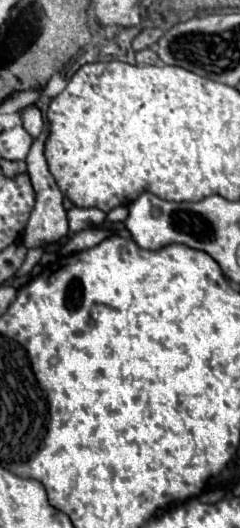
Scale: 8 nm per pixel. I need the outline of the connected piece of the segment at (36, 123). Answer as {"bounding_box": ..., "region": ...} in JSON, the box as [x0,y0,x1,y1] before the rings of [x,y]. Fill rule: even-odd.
{"bounding_box":[21,106,44,138],"region":[[[31,106],[31,108],[25,108],[25,112],[21,114],[23,118],[23,126],[29,130],[29,134],[33,138],[37,138],[44,129],[44,119],[41,118],[41,112],[37,106]]]}

